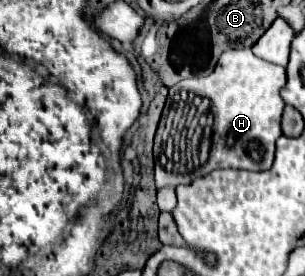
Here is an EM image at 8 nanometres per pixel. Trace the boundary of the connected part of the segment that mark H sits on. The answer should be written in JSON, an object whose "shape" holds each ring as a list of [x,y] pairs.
{"shape":[[[249,47],[243,49],[231,49],[225,51],[219,57],[219,63],[215,71],[207,77],[191,77],[183,87],[187,85],[187,91],[195,91],[195,95],[207,95],[211,99],[211,113],[215,117],[213,123],[213,169],[247,169],[247,171],[267,171],[273,165],[273,153],[275,153],[275,141],[279,137],[279,123],[283,113],[283,99],[279,95],[281,87],[285,85],[287,75],[285,69],[279,65],[273,65],[269,61],[263,61],[251,53]]]}

